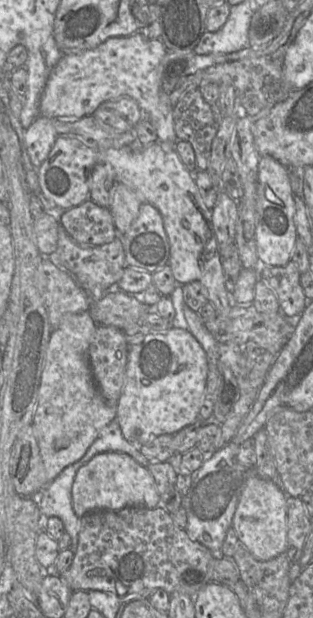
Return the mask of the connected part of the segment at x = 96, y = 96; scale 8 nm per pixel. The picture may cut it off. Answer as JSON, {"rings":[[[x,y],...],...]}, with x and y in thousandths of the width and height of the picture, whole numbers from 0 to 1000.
{"rings":[[[447,52],[351,60],[304,78],[201,86],[163,113],[128,162],[128,188],[265,189],[294,186],[329,165],[406,155],[425,159],[463,191],[492,204],[508,231],[559,236],[553,172],[514,144],[514,99],[534,78],[511,63],[463,61]]]}

